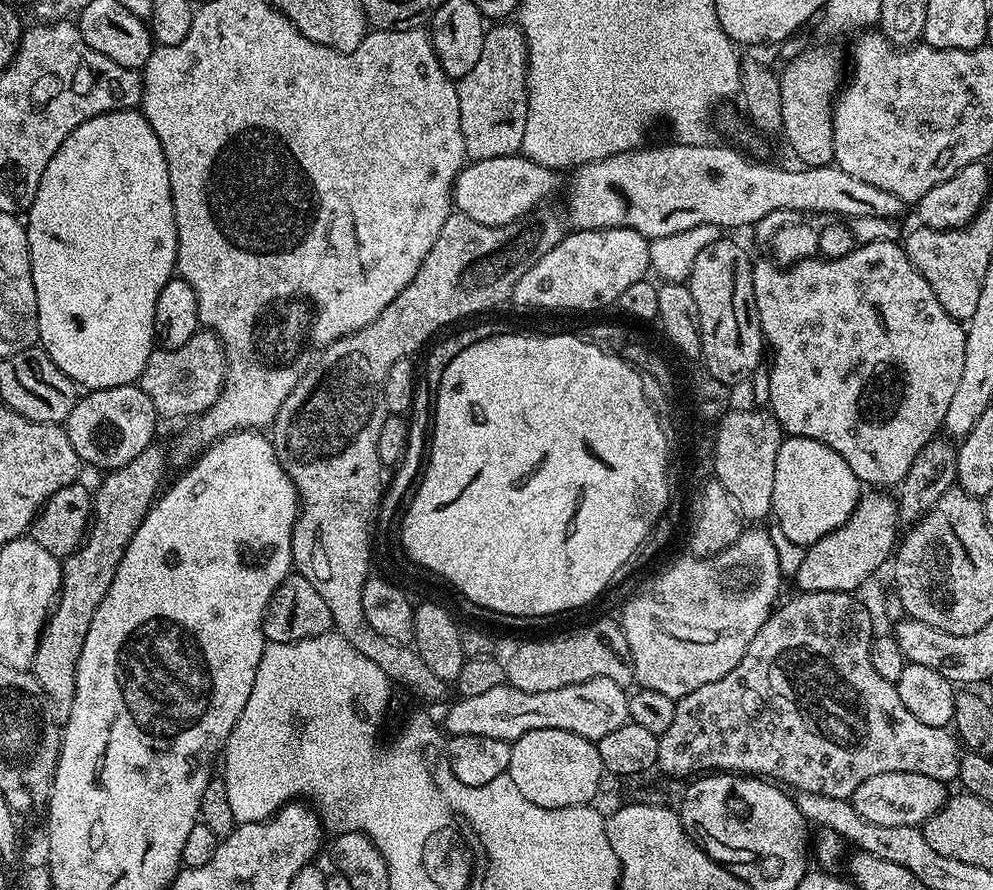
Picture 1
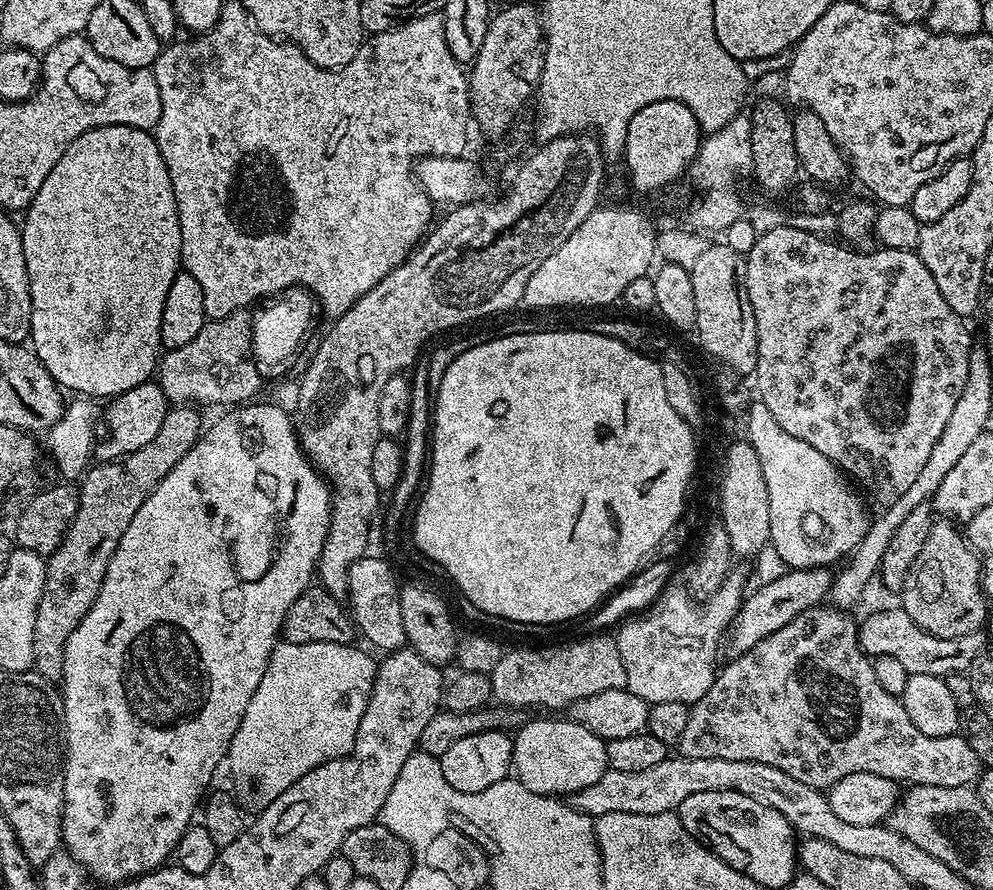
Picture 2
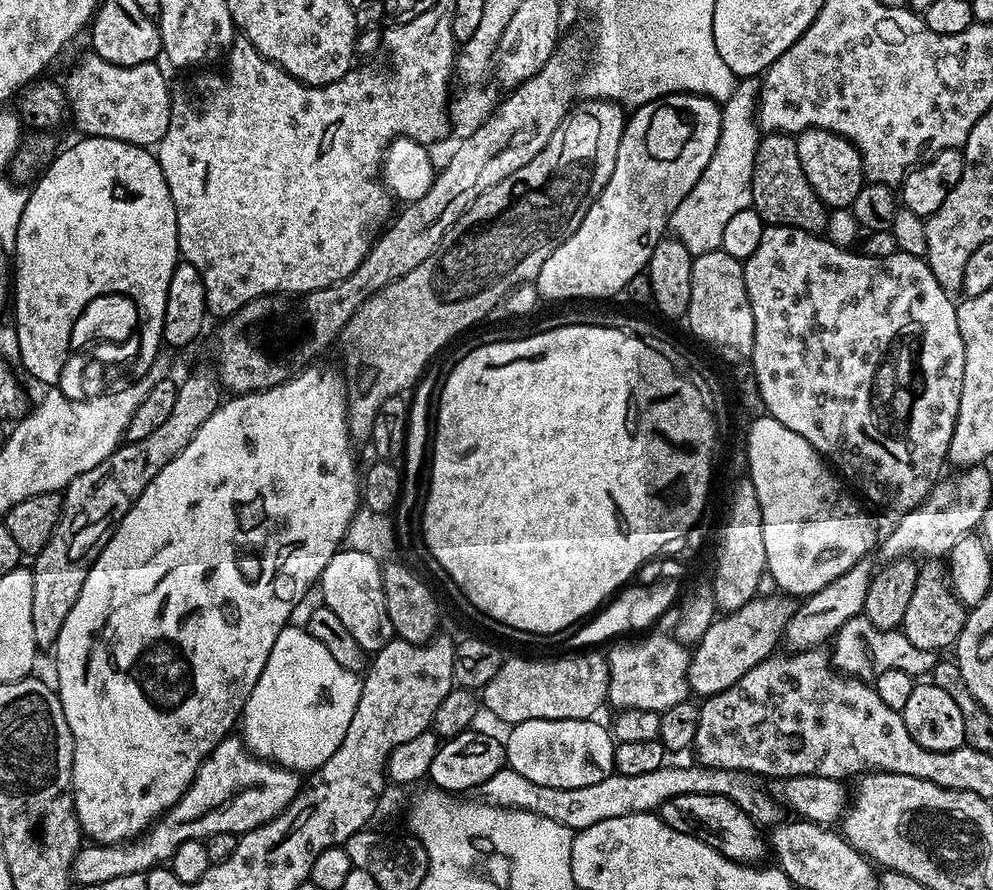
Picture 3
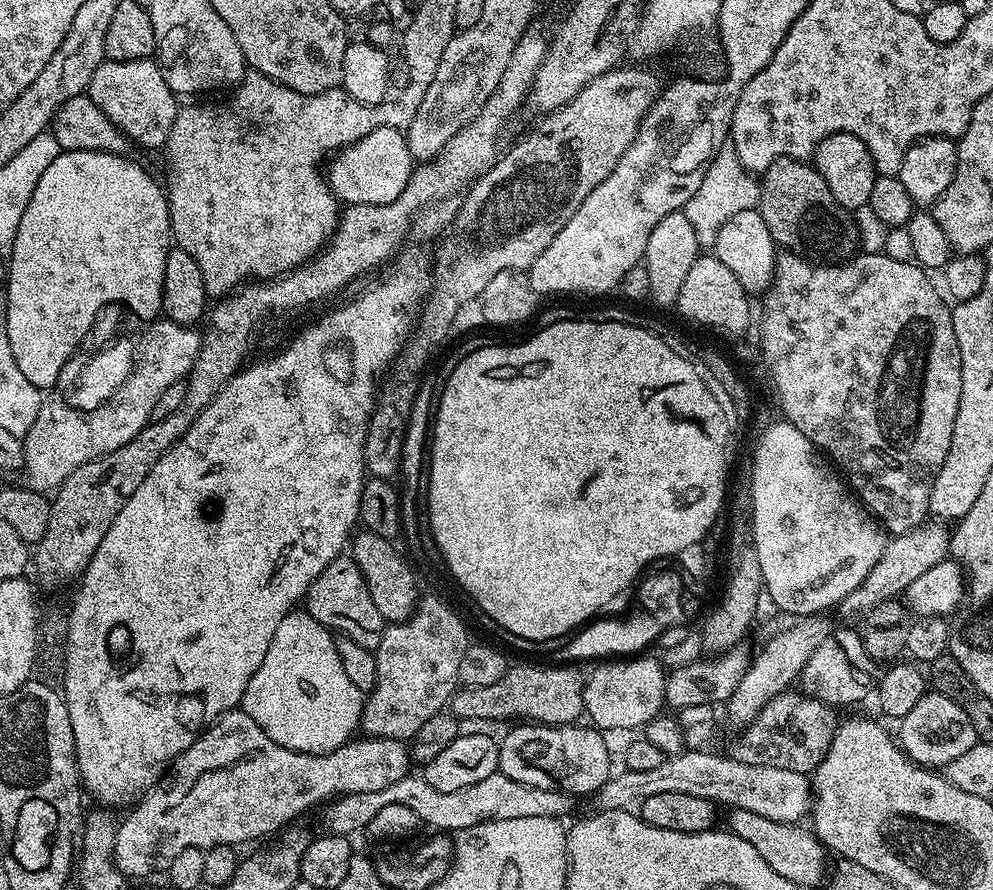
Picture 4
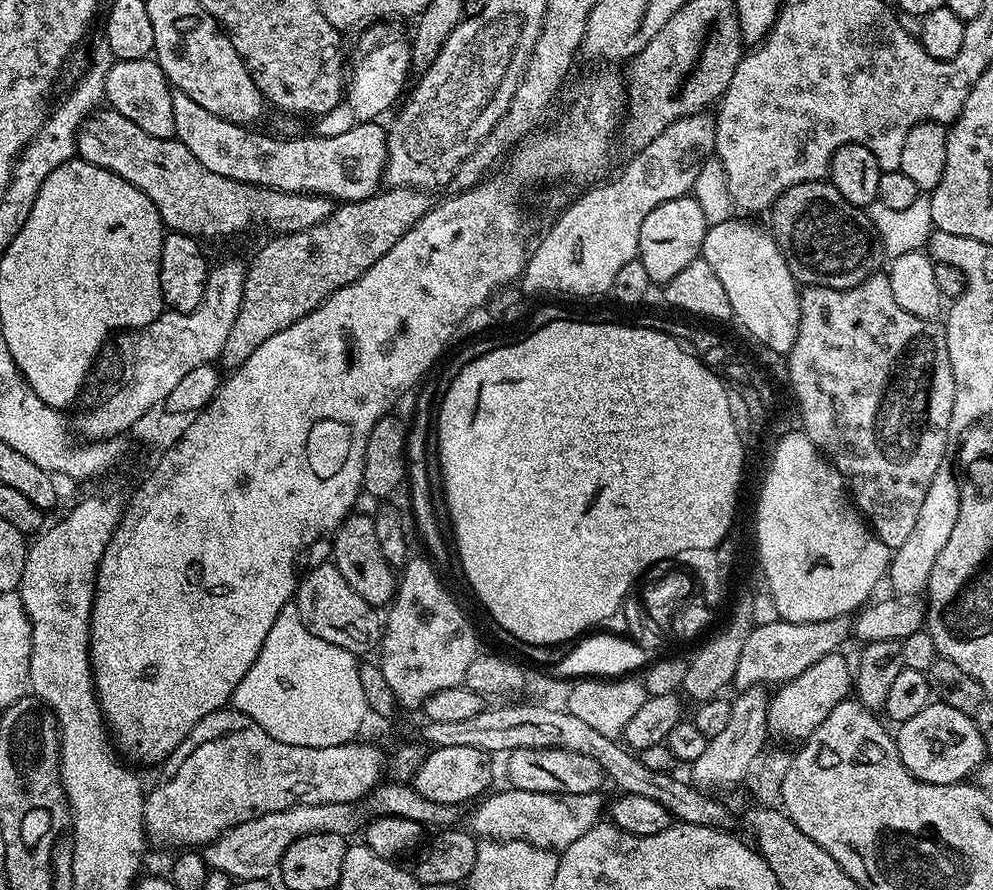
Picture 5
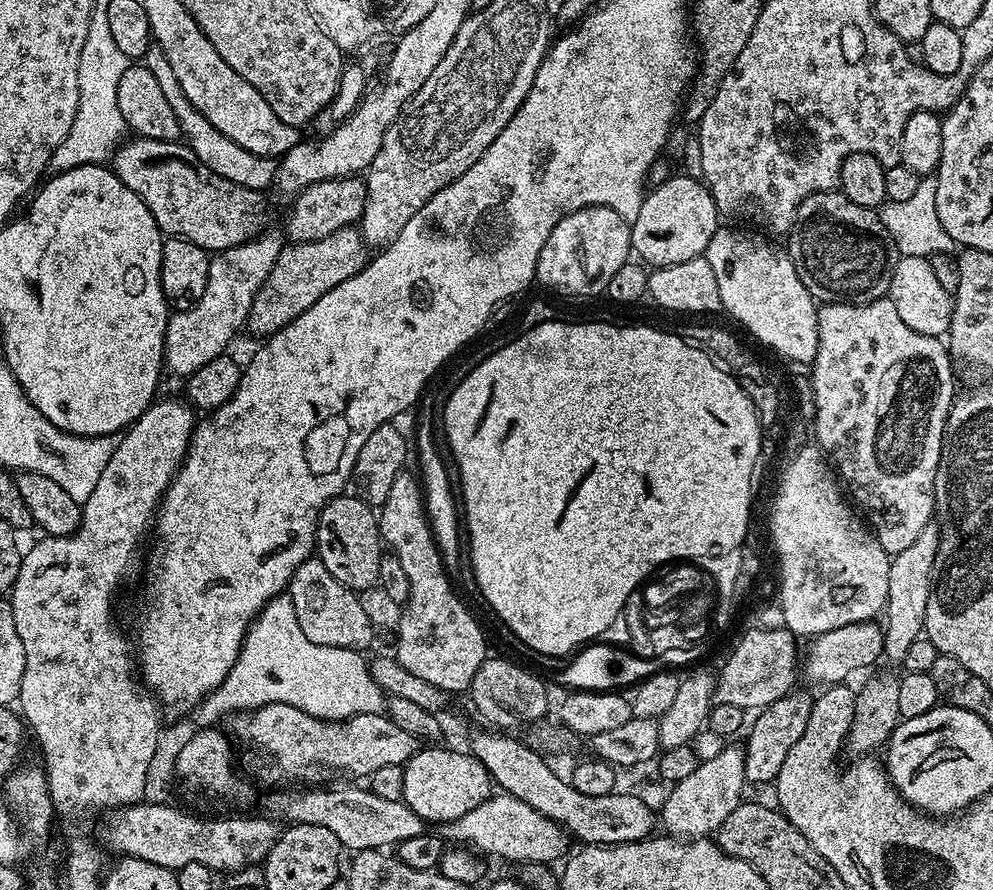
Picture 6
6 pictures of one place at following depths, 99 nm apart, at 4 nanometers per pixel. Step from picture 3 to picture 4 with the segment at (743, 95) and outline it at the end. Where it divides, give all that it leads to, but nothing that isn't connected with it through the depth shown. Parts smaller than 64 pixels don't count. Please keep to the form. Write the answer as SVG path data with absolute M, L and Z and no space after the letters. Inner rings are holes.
M722 146L708 164L707 172L693 198L685 204L684 213L690 220L700 246L708 250L714 246L718 230L728 219L744 210L755 209L759 200L759 183L738 162L737 152L731 146Z

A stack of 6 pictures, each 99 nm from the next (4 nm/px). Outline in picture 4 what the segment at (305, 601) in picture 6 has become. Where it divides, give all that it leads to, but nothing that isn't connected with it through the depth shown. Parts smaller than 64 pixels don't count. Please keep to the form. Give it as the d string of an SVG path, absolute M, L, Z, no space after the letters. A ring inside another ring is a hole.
M341 554L314 578L308 588L306 610L323 628L345 636L348 640L358 642L358 646L375 649L380 642L380 635L386 627L382 614L378 614L378 606L374 606L374 598L370 598L370 590L364 581L362 570L352 560L351 555Z

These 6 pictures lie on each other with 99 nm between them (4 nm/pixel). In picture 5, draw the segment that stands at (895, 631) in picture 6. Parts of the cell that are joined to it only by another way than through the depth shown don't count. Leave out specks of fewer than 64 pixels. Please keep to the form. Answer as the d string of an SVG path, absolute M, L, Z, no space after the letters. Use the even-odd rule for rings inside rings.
M941 466L938 474L934 474L934 482L930 482L930 490L926 490L926 498L918 509L918 519L910 529L910 535L906 537L906 542L902 542L902 546L898 546L891 553L886 580L887 583L892 583L893 593L896 596L916 596L927 589L930 570L934 570L934 562L938 562L938 554L942 554L942 546L946 546L946 541L954 530L954 522L958 522L960 482L957 473L953 469L952 472L948 466Z

